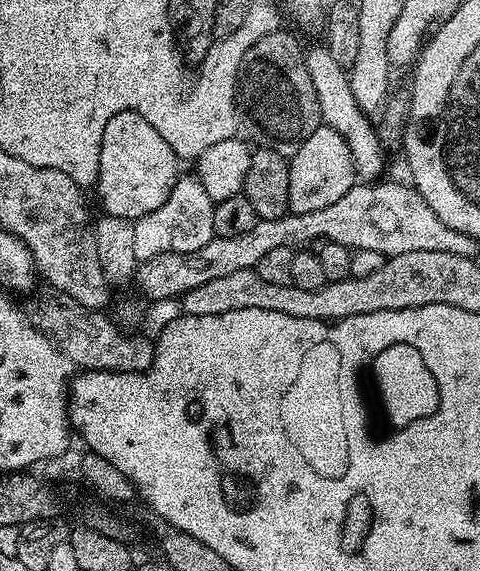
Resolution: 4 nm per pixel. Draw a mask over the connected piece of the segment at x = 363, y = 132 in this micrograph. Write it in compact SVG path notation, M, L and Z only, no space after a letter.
M306 49L303 54L305 67L311 76L311 84L315 88L315 96L319 100L321 121L329 126L347 142L353 157L356 177L361 180L377 180L382 177L381 169L385 166L385 154L378 127L369 123L370 115L362 110L352 95L351 84L346 67L335 64L329 51Z

